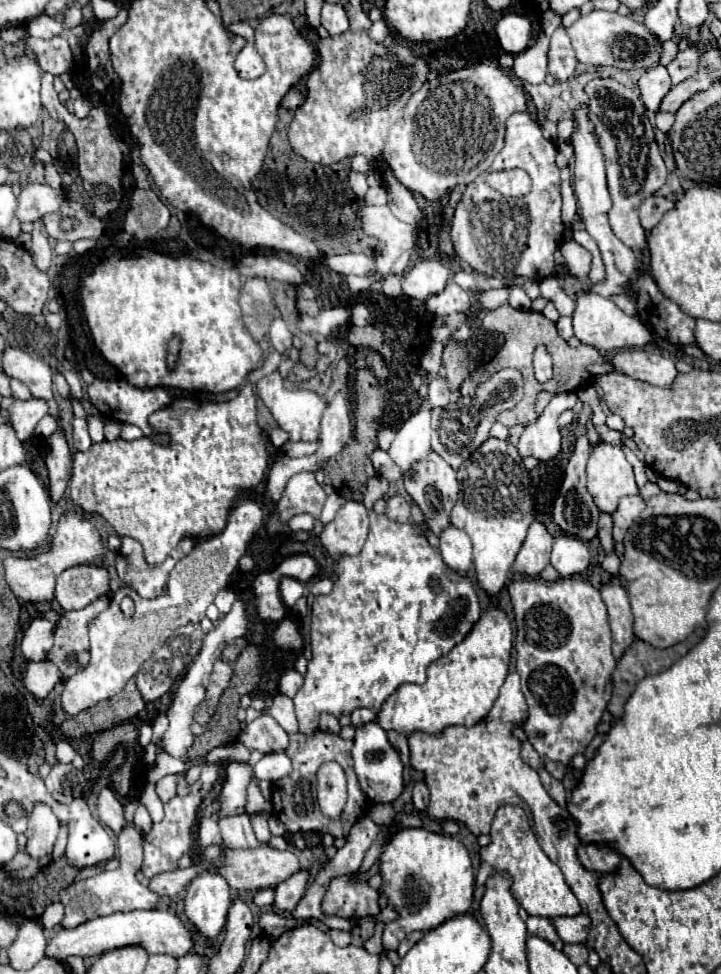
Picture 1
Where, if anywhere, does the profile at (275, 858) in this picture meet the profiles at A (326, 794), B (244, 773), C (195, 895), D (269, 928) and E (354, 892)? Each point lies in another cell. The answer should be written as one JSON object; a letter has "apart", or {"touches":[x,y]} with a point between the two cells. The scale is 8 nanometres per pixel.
{"A":"apart","B":"apart","C":{"touches":[225,878]},"D":"apart","E":"apart"}

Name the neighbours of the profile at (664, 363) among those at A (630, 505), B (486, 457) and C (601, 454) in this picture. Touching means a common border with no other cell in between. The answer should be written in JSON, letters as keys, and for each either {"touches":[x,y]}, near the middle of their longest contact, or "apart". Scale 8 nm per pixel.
{"A":"apart","B":"apart","C":"apart"}

